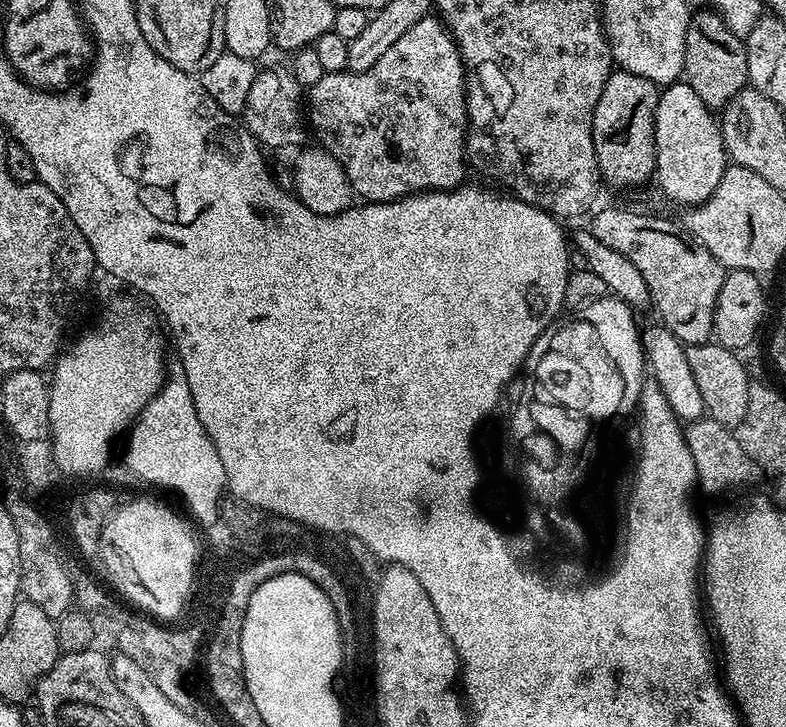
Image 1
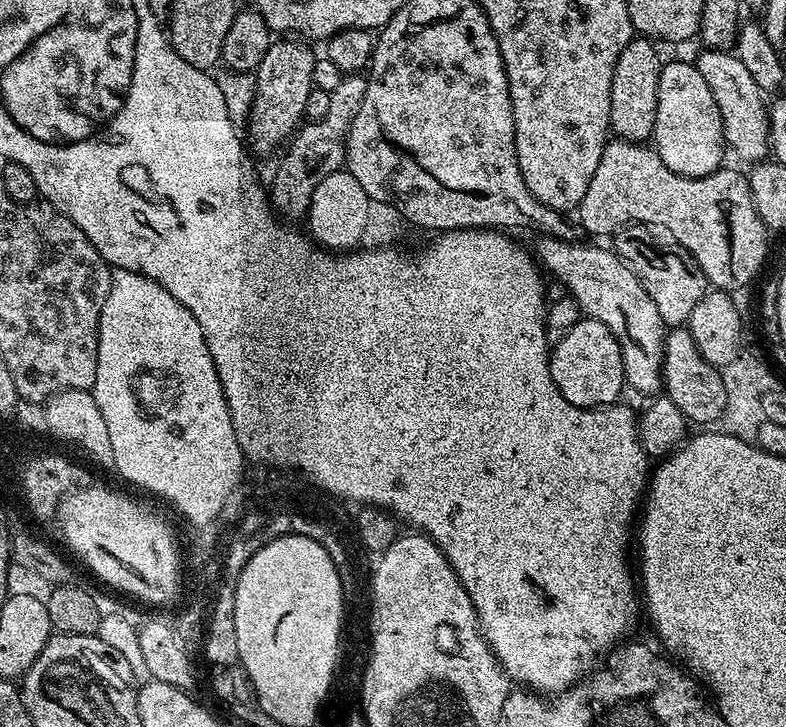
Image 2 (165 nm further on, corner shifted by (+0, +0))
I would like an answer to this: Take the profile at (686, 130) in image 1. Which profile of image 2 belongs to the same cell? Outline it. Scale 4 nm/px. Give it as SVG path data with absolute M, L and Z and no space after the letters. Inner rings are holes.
M672 60L661 67L652 140L662 162L666 162L666 166L679 176L709 176L725 163L724 127L718 114L718 102L714 102L714 94L710 86L706 86L706 78L698 74L695 63Z

